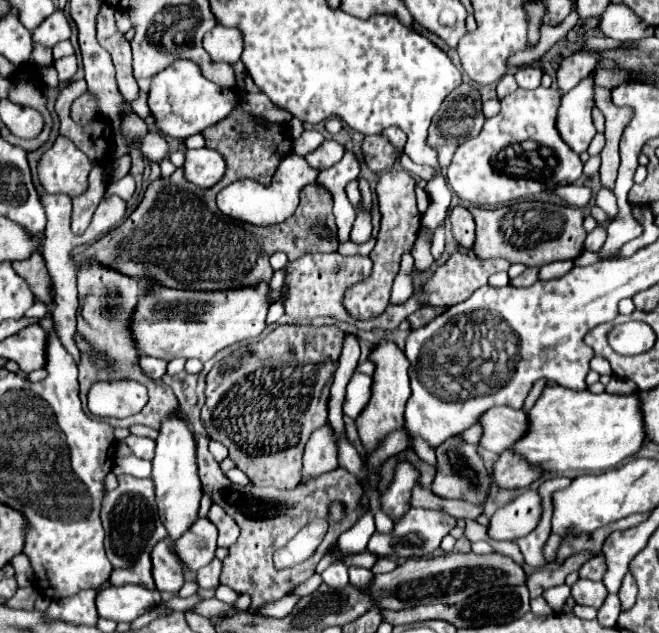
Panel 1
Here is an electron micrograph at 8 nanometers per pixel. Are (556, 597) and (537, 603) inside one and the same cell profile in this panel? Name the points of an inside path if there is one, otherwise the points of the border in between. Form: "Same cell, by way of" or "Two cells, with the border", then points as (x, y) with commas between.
Two cells, with the border (543, 597), (546, 599), (546, 602), (548, 602), (548, 604), (554, 609), (555, 613)

